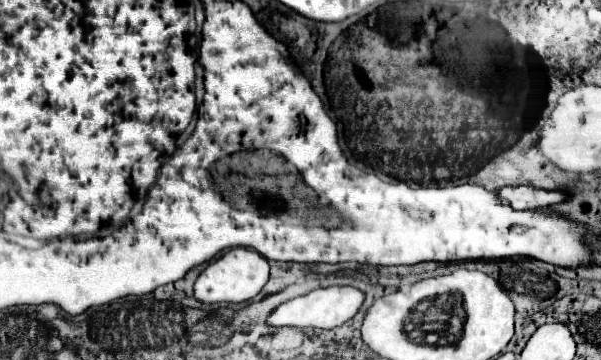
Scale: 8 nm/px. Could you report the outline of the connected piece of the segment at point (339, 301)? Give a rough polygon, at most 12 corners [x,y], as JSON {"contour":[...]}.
{"contour":[[325,287],[281,303],[273,327],[333,329],[351,321],[365,295]]}

